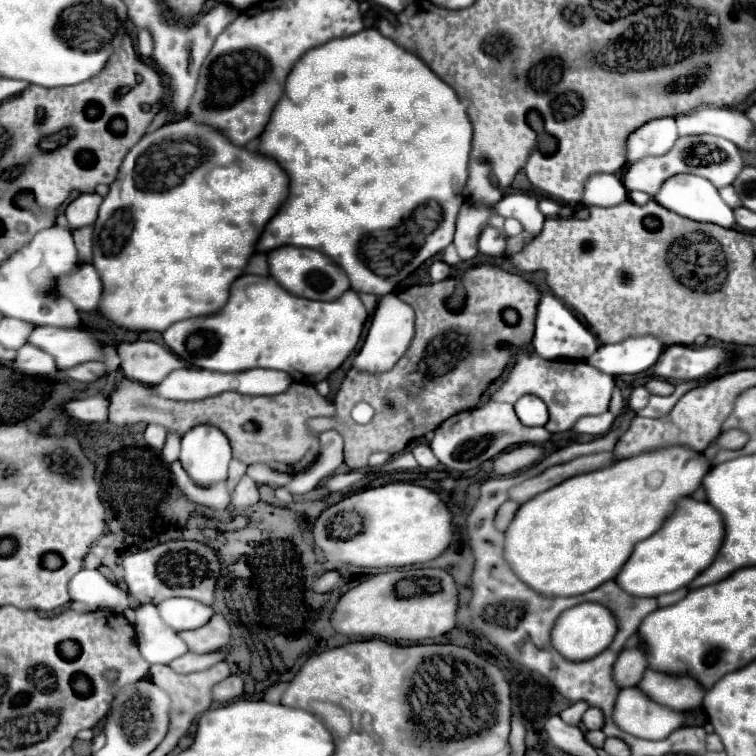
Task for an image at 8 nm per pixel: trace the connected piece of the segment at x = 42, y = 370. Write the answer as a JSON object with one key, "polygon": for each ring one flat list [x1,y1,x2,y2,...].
{"polygon":[[30,344,16,350,16,358,12,360,14,370,22,374,52,374,56,372,56,364,52,356,46,352,40,352,38,348,32,348]]}

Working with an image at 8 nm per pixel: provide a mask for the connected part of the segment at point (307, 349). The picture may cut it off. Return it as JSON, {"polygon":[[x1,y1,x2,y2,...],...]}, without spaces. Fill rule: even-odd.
{"polygon":[[244,274,230,286,228,304,210,316,188,318,172,324,162,336,166,346,184,362,210,372,242,372,250,368,282,370,298,382,316,384,356,348,368,312,354,290,340,300,314,302,296,298,270,276]]}

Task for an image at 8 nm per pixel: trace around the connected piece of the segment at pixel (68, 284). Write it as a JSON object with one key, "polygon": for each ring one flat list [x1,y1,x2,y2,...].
{"polygon":[[80,264,72,272,60,276,54,290,58,296,68,298,80,312,94,312,100,302,102,284,92,264]]}

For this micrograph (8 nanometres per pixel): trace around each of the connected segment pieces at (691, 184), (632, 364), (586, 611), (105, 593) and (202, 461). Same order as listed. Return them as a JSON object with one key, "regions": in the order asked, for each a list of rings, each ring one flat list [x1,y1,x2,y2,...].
{"regions":[[[676,174,676,176,668,178,662,184,662,188,658,190,658,194,654,196,654,200,658,204,662,204,664,208,668,208,684,218,696,220,696,222,712,222,712,224,718,224,724,228,732,228,736,224,732,208,718,196,718,190,708,180,694,176,694,174]],[[654,336,628,338,618,344,600,346,586,362,604,374,640,374,648,370,664,350,664,344]],[[580,604,574,608,568,608,566,612,562,612,552,630,550,630,550,642,554,646,554,650,564,656,566,660,574,660,574,662,582,662,588,658,594,658,596,654,604,652,604,648,608,648,608,644,612,642,612,636,616,634,616,620,612,616,612,612,608,612,608,608,604,608,602,604]],[[82,568,68,584,70,598,76,602,84,602,90,610,110,610,124,612,130,606,128,594,116,584,108,582,98,570]],[[196,426,182,436,180,464,192,482,210,488,226,480,232,450,228,438,214,426]]]}

